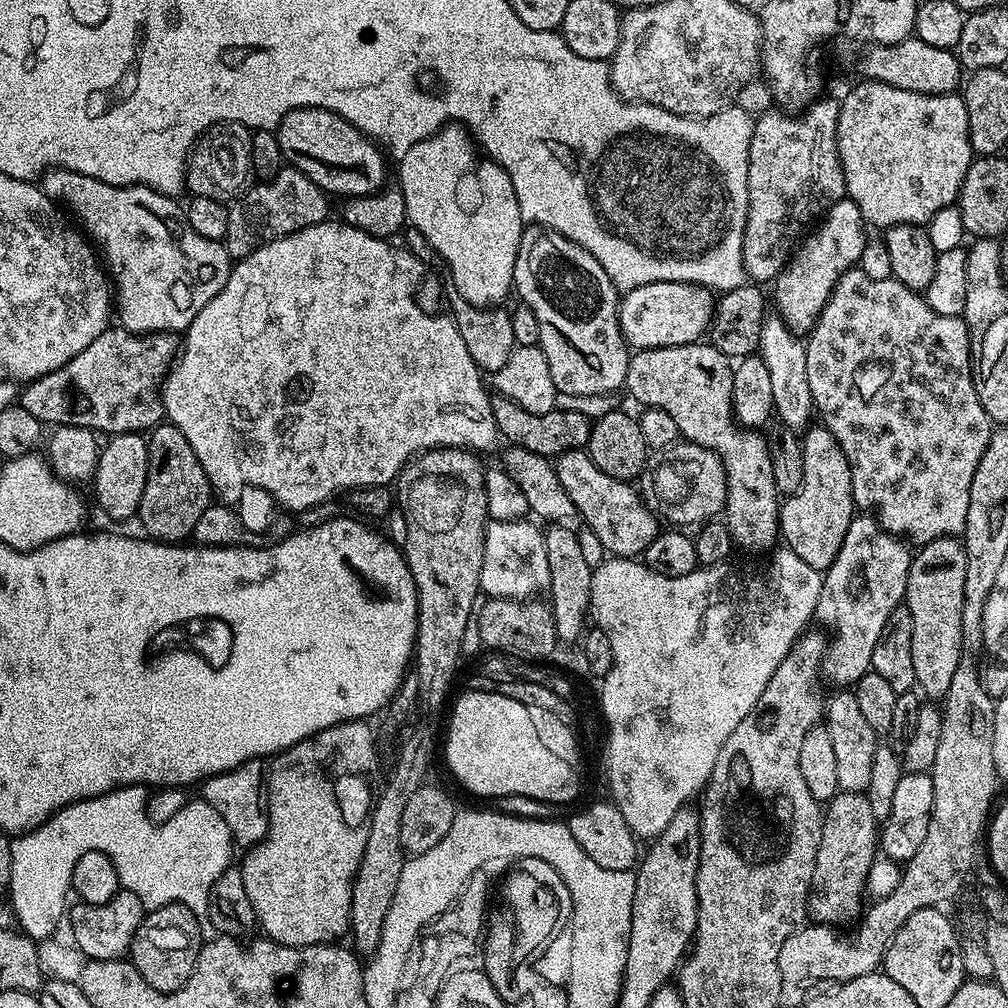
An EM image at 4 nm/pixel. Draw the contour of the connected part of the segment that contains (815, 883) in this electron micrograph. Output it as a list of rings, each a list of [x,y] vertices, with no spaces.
[[[839,791],[827,801],[822,812],[822,834],[818,858],[814,858],[812,889],[808,891],[808,916],[817,924],[851,925],[862,915],[860,899],[865,899],[865,884],[872,863],[878,856],[878,821],[863,792]]]

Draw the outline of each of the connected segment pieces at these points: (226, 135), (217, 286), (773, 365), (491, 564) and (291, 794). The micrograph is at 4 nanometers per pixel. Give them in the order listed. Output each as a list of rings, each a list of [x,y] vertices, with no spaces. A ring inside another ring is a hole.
[[[227,122],[216,124],[208,128],[196,139],[196,145],[192,147],[192,153],[188,155],[188,167],[184,169],[184,182],[187,191],[192,196],[202,198],[214,198],[231,202],[241,195],[249,187],[253,179],[251,164],[251,142],[253,133],[243,124],[229,124]]]
[[[49,168],[39,177],[38,186],[57,205],[65,209],[72,208],[71,215],[76,215],[84,223],[83,231],[91,237],[102,256],[104,251],[103,259],[114,281],[114,312],[125,331],[140,335],[148,332],[178,334],[187,331],[203,306],[220,293],[222,286],[226,286],[228,275],[232,272],[233,257],[228,255],[228,250],[221,241],[194,234],[194,230],[188,225],[185,209],[181,205],[179,208],[173,197],[147,188],[144,184],[114,186],[110,182],[102,182],[98,178],[90,178],[86,174],[78,174],[65,168]]]
[[[779,314],[765,315],[758,355],[766,362],[766,370],[770,370],[770,383],[774,393],[772,410],[775,419],[793,430],[807,429],[810,424],[808,419],[814,416],[810,381],[806,379],[804,345],[805,341],[786,326]]]
[[[531,519],[492,520],[484,530],[484,553],[480,592],[488,598],[526,600],[549,587],[550,569],[546,560],[544,532],[531,524]]]
[[[367,719],[344,720],[340,724],[330,726],[318,734],[308,736],[302,742],[298,742],[293,748],[288,748],[285,752],[279,753],[271,761],[270,771],[266,776],[266,811],[268,813],[268,833],[263,840],[247,849],[244,865],[238,869],[238,875],[244,889],[246,898],[250,898],[250,906],[256,915],[256,922],[259,931],[269,940],[276,944],[285,944],[291,948],[301,948],[302,946],[314,946],[315,944],[330,944],[339,941],[340,935],[349,931],[351,922],[351,892],[355,882],[356,871],[359,863],[362,862],[363,850],[366,848],[369,816],[374,805],[374,792],[372,794],[372,784],[368,779],[372,776],[372,771],[376,768],[376,736],[372,733],[372,728]]]

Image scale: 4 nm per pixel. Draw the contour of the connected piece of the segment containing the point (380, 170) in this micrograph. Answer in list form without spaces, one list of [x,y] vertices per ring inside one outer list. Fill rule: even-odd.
[[[296,108],[282,118],[274,133],[283,159],[291,167],[305,172],[310,182],[333,197],[371,196],[385,187],[385,153],[353,124],[330,110]]]

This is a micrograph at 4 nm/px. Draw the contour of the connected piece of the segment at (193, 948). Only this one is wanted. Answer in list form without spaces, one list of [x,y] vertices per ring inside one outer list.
[[[167,904],[153,908],[145,915],[132,939],[130,962],[142,974],[142,978],[154,990],[159,992],[176,992],[190,978],[198,962],[202,937],[202,922],[186,906]]]

